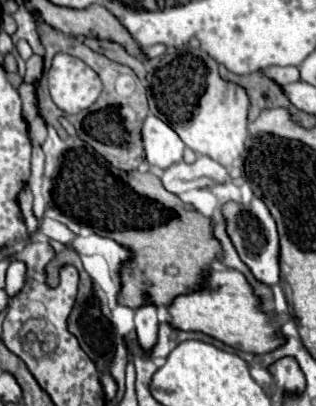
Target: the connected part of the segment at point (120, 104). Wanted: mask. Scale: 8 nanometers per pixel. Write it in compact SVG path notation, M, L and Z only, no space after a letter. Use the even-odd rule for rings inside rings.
M40 25L40 31L42 31L44 47L46 47L46 55L44 55L46 67L48 67L48 63L52 61L52 57L56 53L68 53L68 55L74 55L74 57L82 59L102 79L104 89L102 89L100 97L98 97L98 101L82 117L82 131L86 133L86 137L104 147L104 159L112 167L122 169L122 171L134 171L134 169L138 169L146 161L146 155L142 151L142 137L140 137L142 121L148 115L148 101L146 101L146 89L144 89L144 85L138 83L138 79L136 79L134 71L130 71L130 67L114 63L108 57L104 57L104 55L88 49L80 39L72 39L72 37L64 35L64 33L58 33L56 29L52 29L48 25ZM120 77L126 83L116 85L116 81Z

